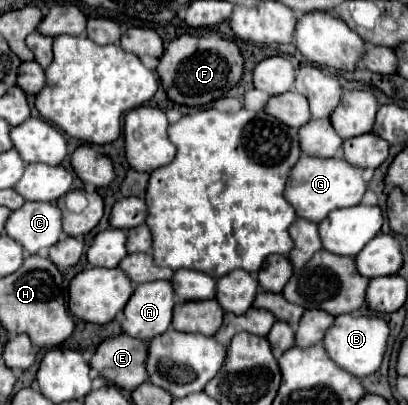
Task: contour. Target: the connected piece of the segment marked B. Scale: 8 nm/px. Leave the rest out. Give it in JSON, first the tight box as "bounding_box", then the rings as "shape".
{"bounding_box":[324,315,390,379],"shape":[[[340,315],[340,317],[336,317],[334,325],[328,329],[328,333],[324,337],[324,347],[334,363],[338,363],[342,369],[348,369],[352,375],[362,379],[380,369],[386,347],[388,347],[388,335],[390,335],[390,327],[382,317]]]}

